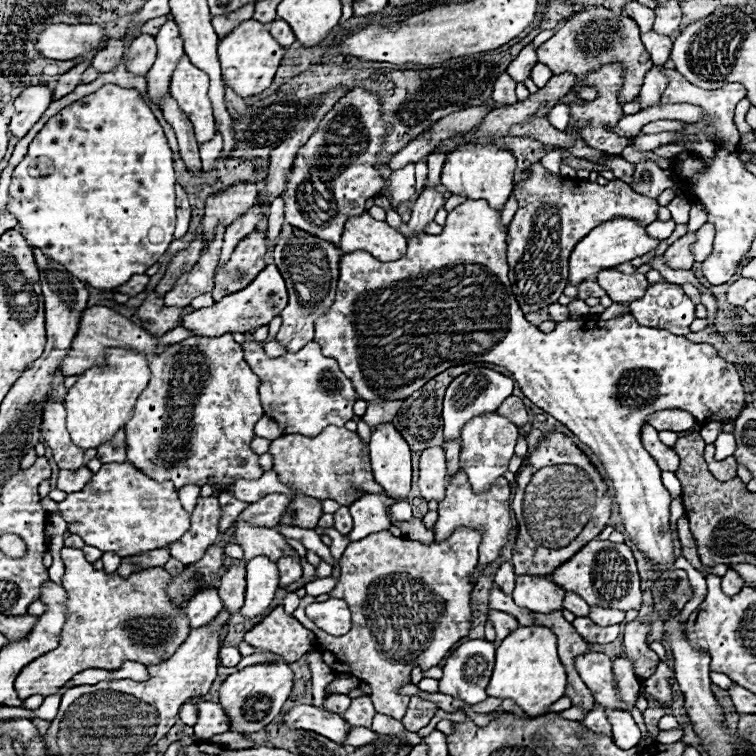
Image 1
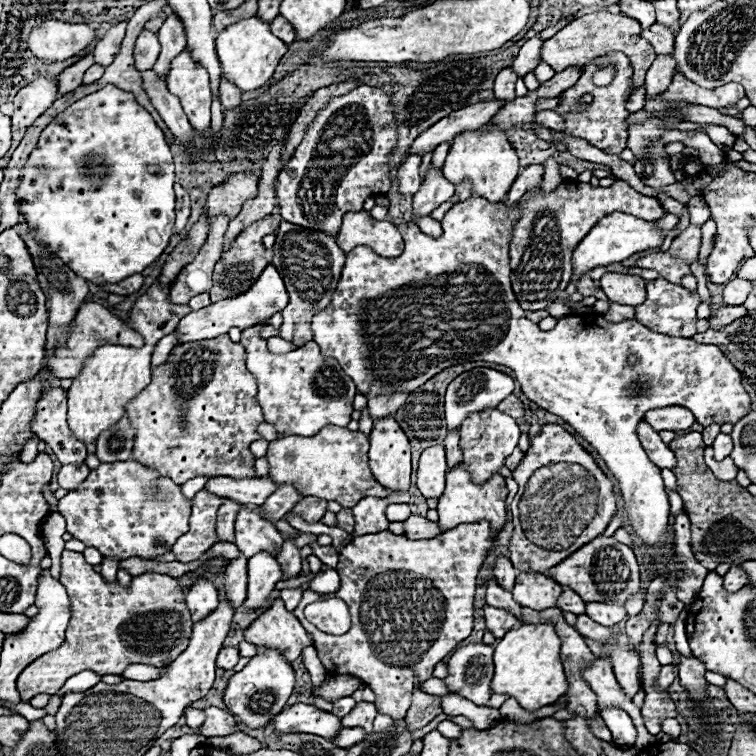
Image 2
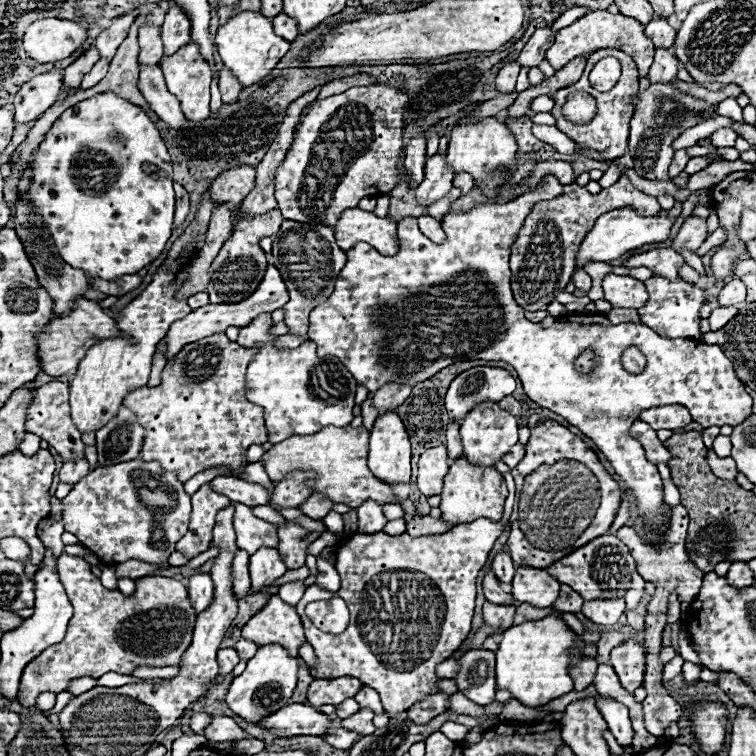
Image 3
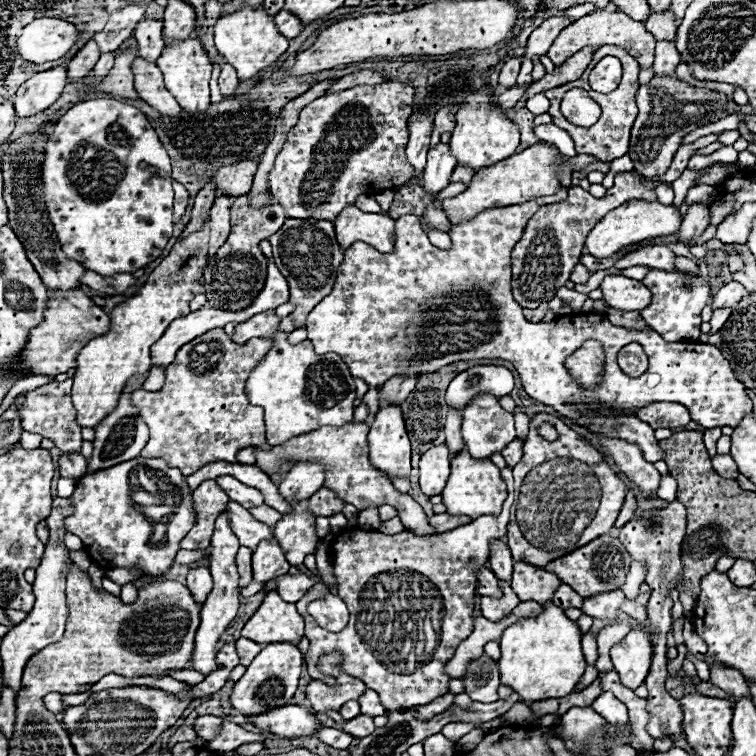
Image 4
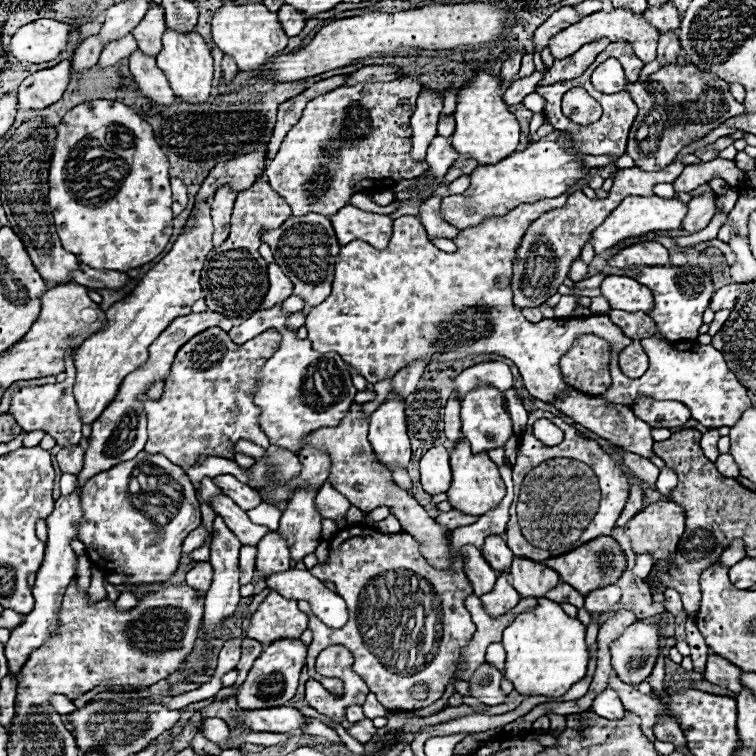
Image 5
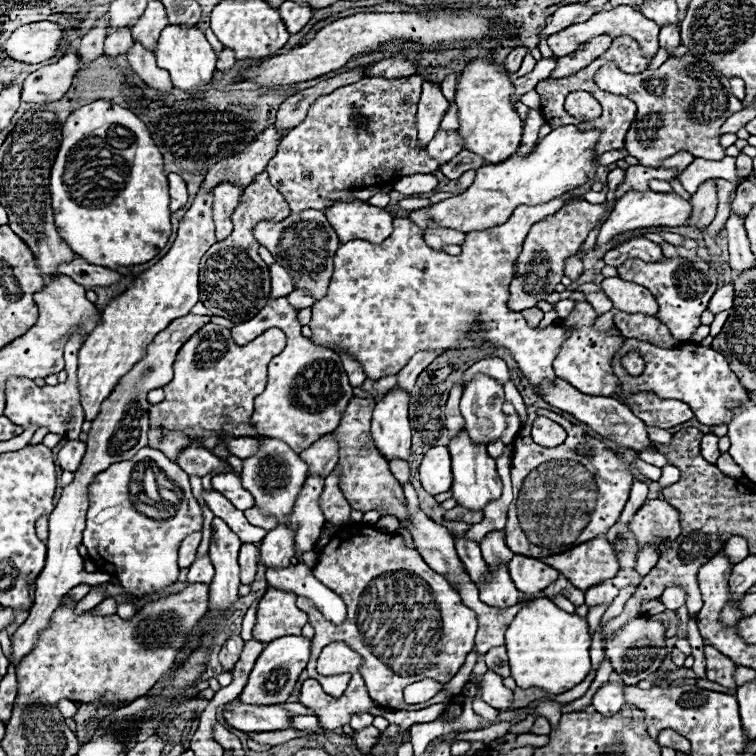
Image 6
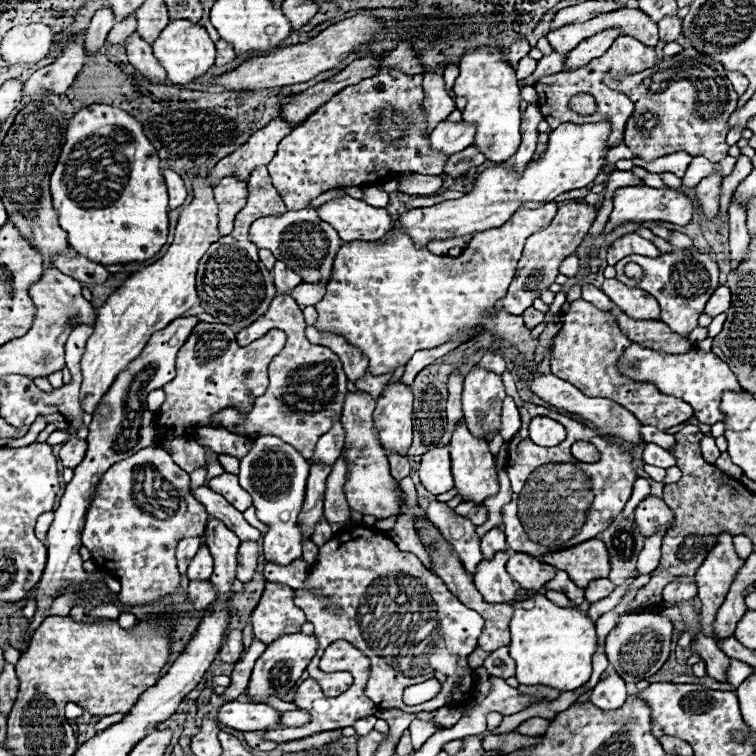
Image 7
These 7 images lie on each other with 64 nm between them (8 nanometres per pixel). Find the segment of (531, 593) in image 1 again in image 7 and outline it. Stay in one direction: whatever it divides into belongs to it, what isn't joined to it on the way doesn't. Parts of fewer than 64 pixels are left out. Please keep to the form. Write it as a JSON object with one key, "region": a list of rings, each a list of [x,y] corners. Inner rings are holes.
{"region":[[[516,552],[506,562],[506,570],[524,590],[540,590],[556,574],[554,566],[548,566],[546,562],[530,556],[530,554],[522,554],[522,552]]]}

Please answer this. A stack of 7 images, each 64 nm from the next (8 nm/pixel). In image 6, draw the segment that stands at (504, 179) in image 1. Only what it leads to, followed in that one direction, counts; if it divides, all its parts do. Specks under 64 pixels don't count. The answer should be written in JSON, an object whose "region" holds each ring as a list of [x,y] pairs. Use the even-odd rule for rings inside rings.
{"region":[[[492,58],[470,60],[456,82],[460,138],[464,138],[464,148],[480,154],[486,164],[498,164],[508,160],[520,144],[522,120],[512,102],[514,92],[516,90],[510,74],[504,70],[504,66],[494,64]]]}

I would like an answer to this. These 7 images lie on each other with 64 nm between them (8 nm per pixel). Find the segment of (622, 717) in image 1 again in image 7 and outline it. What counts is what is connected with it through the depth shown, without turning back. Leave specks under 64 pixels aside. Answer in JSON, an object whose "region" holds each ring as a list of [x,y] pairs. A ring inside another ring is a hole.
{"region":[[[608,670],[608,676],[594,686],[590,696],[590,700],[602,710],[614,710],[616,706],[622,706],[626,698],[628,698],[626,682],[614,670]]]}

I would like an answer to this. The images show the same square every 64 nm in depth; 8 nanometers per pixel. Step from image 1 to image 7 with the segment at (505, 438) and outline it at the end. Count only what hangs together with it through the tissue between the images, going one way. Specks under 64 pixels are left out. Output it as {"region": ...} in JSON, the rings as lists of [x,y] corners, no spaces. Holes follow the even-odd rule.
{"region":[[[474,366],[466,374],[464,382],[464,420],[468,430],[476,436],[486,436],[500,430],[500,410],[502,400],[506,398],[506,388],[502,376]]]}

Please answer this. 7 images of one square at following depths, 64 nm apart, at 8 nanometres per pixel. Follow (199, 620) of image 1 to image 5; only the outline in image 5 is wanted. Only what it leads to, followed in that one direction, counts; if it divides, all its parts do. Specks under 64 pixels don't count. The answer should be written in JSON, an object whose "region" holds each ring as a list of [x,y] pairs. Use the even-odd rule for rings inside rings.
{"region":[[[196,562],[196,566],[186,574],[186,584],[200,590],[200,592],[206,592],[210,582],[212,582],[210,562]]]}

